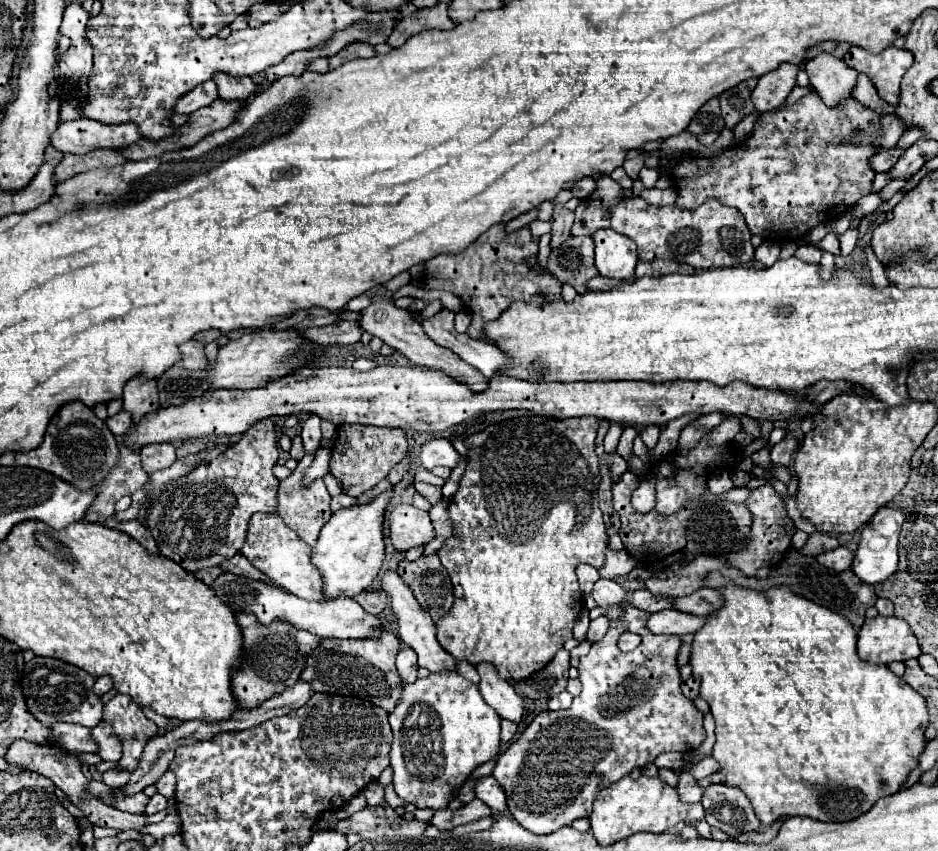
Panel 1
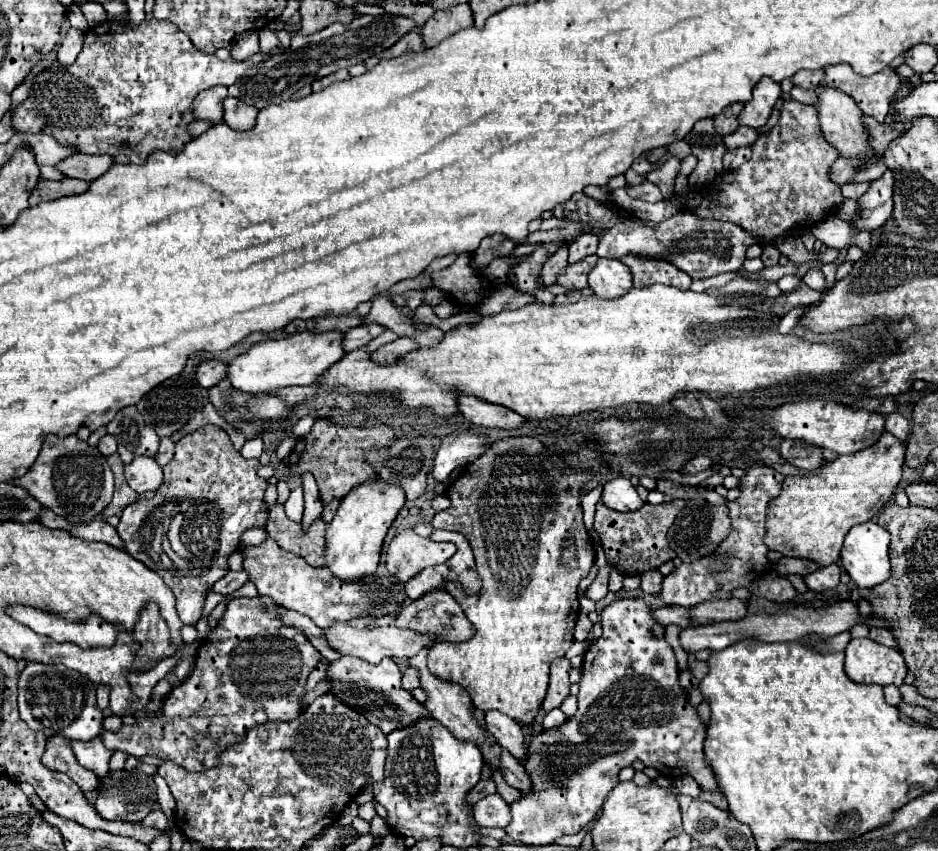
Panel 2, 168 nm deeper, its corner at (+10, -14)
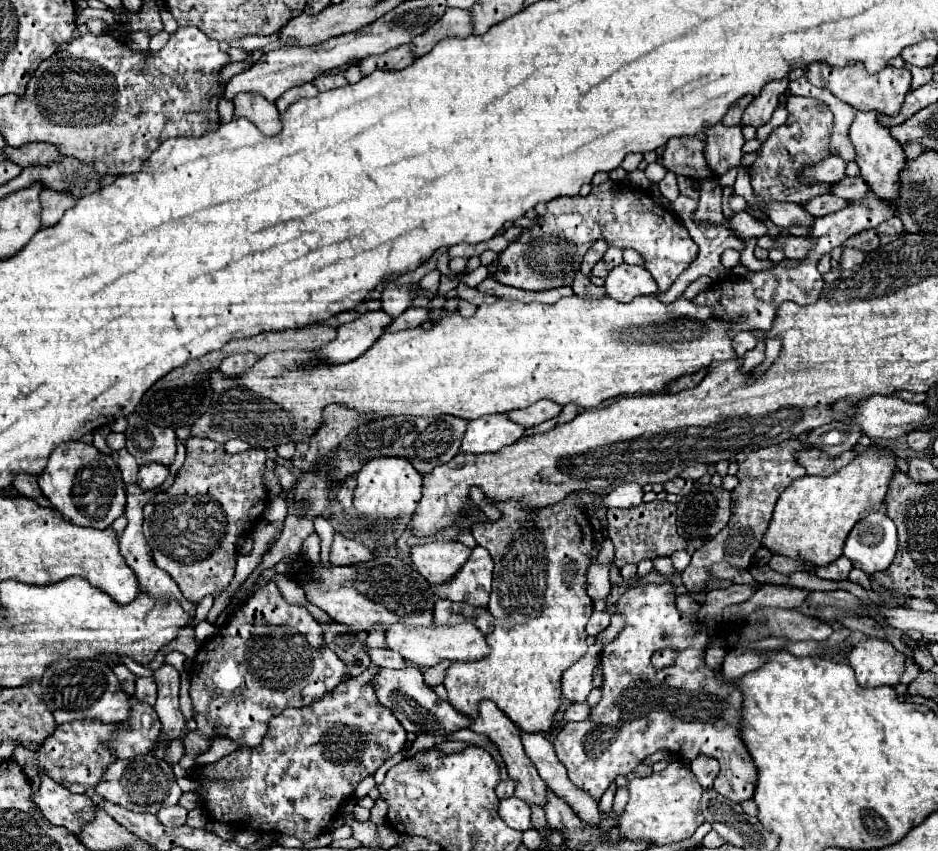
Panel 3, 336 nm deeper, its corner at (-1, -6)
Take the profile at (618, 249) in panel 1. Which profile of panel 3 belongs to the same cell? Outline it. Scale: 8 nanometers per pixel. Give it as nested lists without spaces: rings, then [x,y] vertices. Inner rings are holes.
[[[625,262],[623,266],[615,266],[615,270],[607,274],[605,290],[611,298],[619,302],[629,302],[635,296],[659,292],[653,276],[647,272],[645,266],[631,266]]]

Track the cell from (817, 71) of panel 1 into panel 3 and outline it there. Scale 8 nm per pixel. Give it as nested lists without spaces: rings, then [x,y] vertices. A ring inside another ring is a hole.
[[[857,110],[853,124],[849,126],[849,140],[855,148],[855,162],[861,170],[863,180],[867,180],[869,188],[883,200],[895,202],[899,198],[899,172],[905,166],[905,154],[899,142],[895,142],[889,134],[889,128],[877,122],[877,112],[861,112]]]

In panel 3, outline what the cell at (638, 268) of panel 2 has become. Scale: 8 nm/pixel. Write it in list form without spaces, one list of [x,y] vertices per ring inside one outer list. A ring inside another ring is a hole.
[[[607,180],[601,186],[593,186],[587,196],[555,198],[547,204],[547,214],[539,218],[541,224],[523,230],[505,252],[499,254],[499,266],[495,280],[521,290],[549,290],[559,286],[571,286],[571,272],[579,270],[583,254],[595,240],[607,240],[609,246],[633,248],[643,260],[645,268],[653,274],[659,292],[667,292],[675,278],[689,268],[697,258],[699,248],[687,234],[687,228],[665,208],[653,202],[645,190],[619,186]]]

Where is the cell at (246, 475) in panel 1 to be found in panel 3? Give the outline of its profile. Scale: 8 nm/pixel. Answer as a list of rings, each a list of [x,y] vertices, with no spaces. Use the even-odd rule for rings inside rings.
[[[193,436],[185,442],[187,458],[173,486],[157,492],[145,506],[143,534],[155,564],[179,586],[181,594],[199,604],[205,596],[217,598],[235,576],[239,540],[267,508],[265,450],[229,454],[223,444]]]

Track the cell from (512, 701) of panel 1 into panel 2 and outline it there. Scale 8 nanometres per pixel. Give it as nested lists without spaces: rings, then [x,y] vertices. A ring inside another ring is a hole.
[[[490,710],[490,712],[486,712],[486,730],[490,734],[494,734],[498,744],[502,748],[506,748],[516,760],[524,760],[528,756],[522,728],[512,718],[508,718],[496,710]]]

